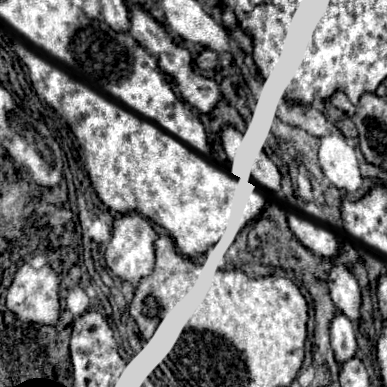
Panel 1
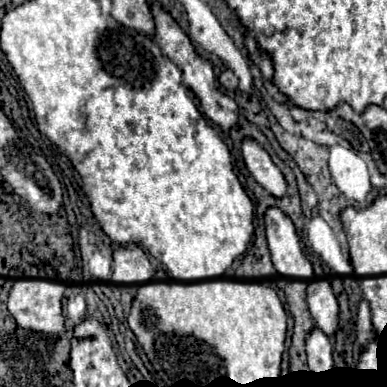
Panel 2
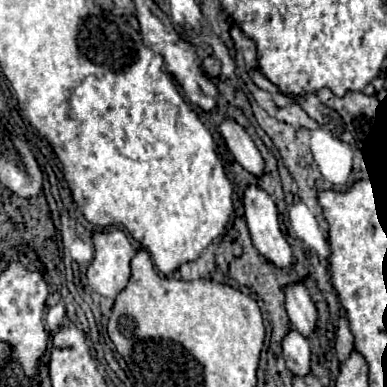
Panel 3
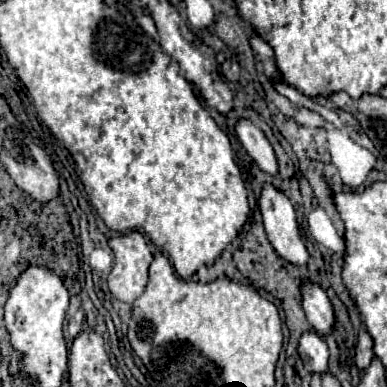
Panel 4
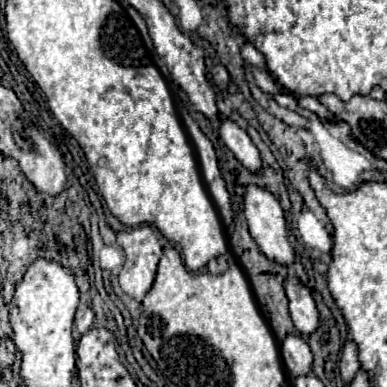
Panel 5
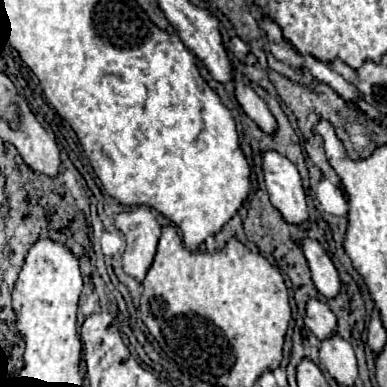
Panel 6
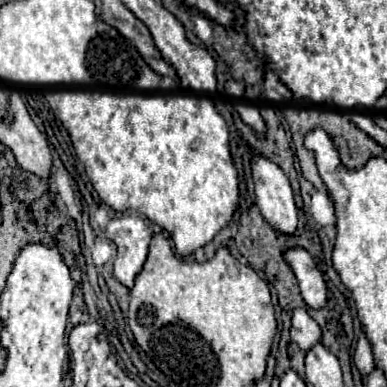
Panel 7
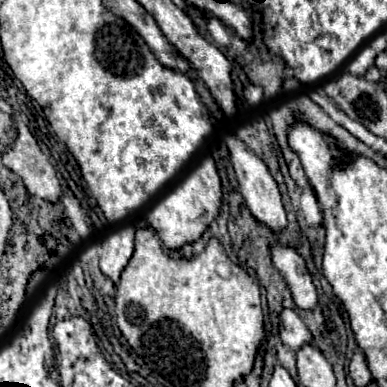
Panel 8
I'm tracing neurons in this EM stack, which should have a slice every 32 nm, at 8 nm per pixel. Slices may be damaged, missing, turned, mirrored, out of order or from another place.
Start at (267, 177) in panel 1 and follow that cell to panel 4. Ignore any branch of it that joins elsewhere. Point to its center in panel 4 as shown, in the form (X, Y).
(261, 151)

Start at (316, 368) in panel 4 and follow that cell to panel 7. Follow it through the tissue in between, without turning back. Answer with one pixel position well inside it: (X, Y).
(304, 332)

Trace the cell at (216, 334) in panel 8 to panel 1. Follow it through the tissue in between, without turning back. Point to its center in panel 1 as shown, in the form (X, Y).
(236, 340)

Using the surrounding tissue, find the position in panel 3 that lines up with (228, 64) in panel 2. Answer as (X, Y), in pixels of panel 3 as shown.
(211, 49)

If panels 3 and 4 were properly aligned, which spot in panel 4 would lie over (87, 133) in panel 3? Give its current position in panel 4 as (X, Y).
(105, 139)

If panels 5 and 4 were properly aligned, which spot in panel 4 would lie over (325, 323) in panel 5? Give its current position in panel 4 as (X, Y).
(338, 318)

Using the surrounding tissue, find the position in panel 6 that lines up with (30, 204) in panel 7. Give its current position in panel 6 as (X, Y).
(38, 198)

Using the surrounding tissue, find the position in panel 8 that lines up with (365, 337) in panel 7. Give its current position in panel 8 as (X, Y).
(360, 345)

